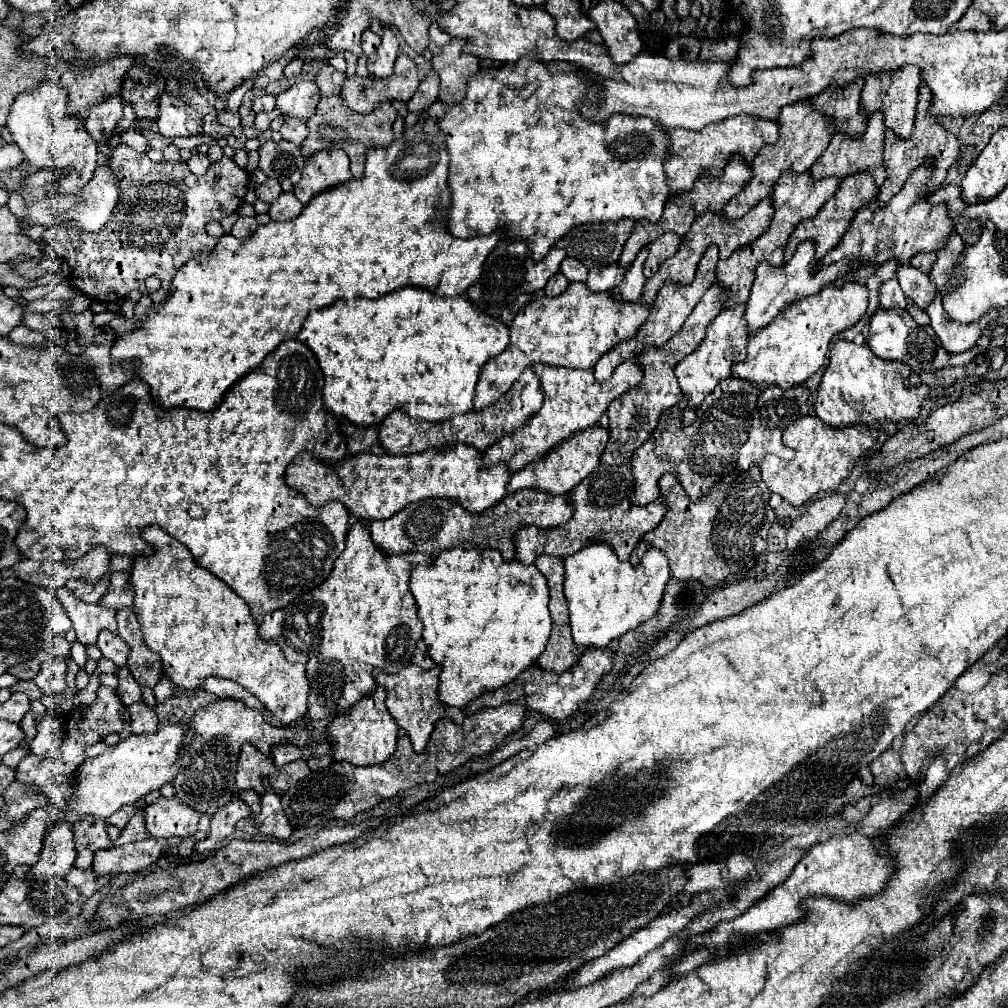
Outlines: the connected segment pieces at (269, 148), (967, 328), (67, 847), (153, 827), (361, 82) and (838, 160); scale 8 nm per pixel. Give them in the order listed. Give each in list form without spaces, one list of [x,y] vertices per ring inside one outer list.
[[[287,140],[281,142],[265,142],[259,148],[259,168],[269,176],[277,178],[279,182],[289,178],[293,172],[301,170],[305,160],[299,152],[299,148]]]
[[[941,292],[935,294],[933,302],[927,306],[925,312],[929,314],[931,326],[933,326],[935,334],[939,336],[941,344],[947,348],[947,352],[953,352],[953,354],[969,350],[977,342],[977,338],[981,336],[983,328],[991,320],[997,318],[997,316],[993,316],[993,310],[989,310],[981,320],[975,320],[975,322],[969,322],[969,324],[951,320],[949,314],[945,312],[945,308],[943,308],[943,294]]]
[[[59,820],[45,832],[43,850],[39,862],[31,868],[37,876],[65,876],[67,870],[75,862],[75,842],[71,824],[67,820]]]
[[[159,798],[145,808],[145,828],[153,838],[193,836],[201,812],[177,798]]]
[[[401,52],[396,59],[393,76],[383,80],[372,80],[360,76],[351,76],[345,80],[341,96],[345,104],[355,112],[371,112],[377,102],[385,100],[403,100],[407,102],[419,86],[419,76],[415,62]]]
[[[877,110],[873,112],[873,116],[869,118],[867,130],[861,134],[861,138],[853,138],[847,132],[837,132],[833,136],[833,140],[829,142],[829,146],[825,148],[825,152],[821,154],[821,158],[817,160],[817,164],[811,166],[811,174],[815,176],[815,180],[819,178],[827,178],[827,176],[849,176],[853,172],[859,170],[869,170],[875,178],[875,184],[881,186],[885,182],[885,162],[883,162],[883,132],[885,132],[885,122],[883,122],[883,112]]]

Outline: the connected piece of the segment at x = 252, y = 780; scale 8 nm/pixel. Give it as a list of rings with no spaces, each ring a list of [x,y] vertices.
[[[245,744],[241,748],[239,764],[237,764],[237,788],[239,790],[255,790],[261,794],[263,778],[261,776],[261,758],[265,758],[253,744]]]

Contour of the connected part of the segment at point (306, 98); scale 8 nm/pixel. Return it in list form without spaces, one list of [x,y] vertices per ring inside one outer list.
[[[297,80],[291,88],[277,96],[277,108],[285,116],[297,116],[301,120],[307,120],[319,102],[319,94],[321,92],[315,82]]]

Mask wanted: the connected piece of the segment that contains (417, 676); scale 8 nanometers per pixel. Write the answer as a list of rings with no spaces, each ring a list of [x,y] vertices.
[[[407,664],[401,672],[383,674],[381,678],[375,680],[377,684],[381,684],[385,688],[385,692],[387,692],[385,706],[391,712],[391,716],[397,720],[397,724],[407,730],[415,752],[423,752],[423,748],[427,746],[427,740],[429,740],[429,736],[433,732],[433,724],[439,718],[445,716],[445,706],[437,698],[439,674],[441,674],[439,664],[435,668],[431,668],[431,670],[423,670],[417,664]]]

